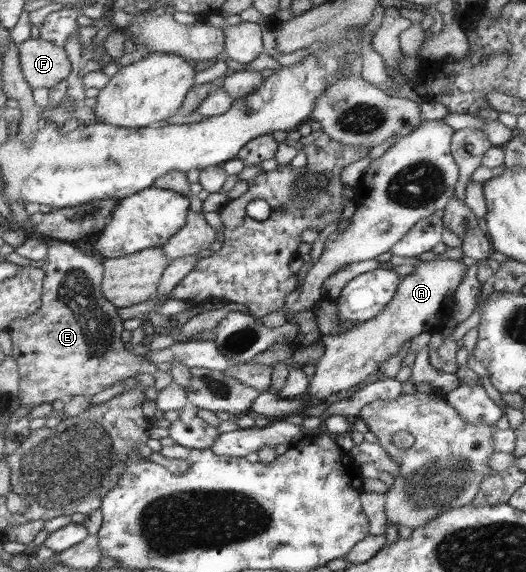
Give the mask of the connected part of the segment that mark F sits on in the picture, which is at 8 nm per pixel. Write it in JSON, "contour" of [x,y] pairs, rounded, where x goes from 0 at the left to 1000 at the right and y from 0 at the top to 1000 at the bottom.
{"contour":[[[74,65],[32,79],[38,115],[61,156],[105,152],[135,128],[135,110],[120,80],[82,72]]]}

